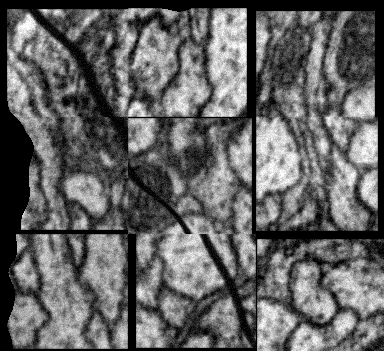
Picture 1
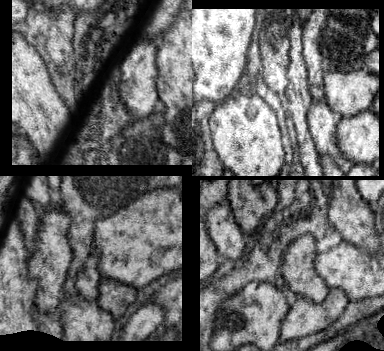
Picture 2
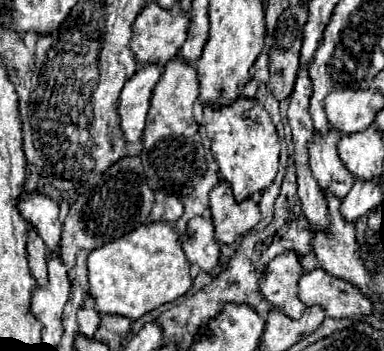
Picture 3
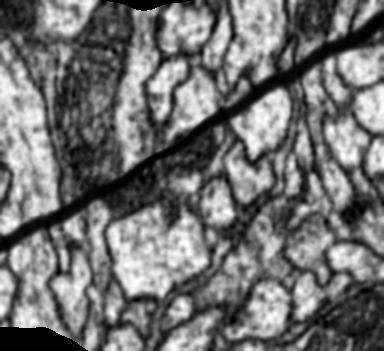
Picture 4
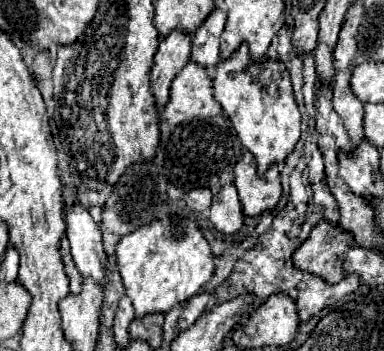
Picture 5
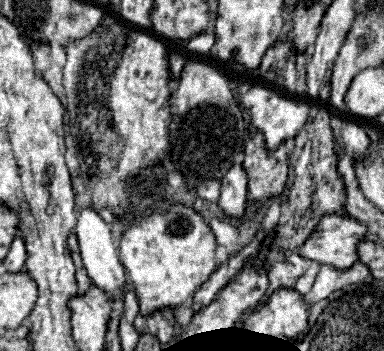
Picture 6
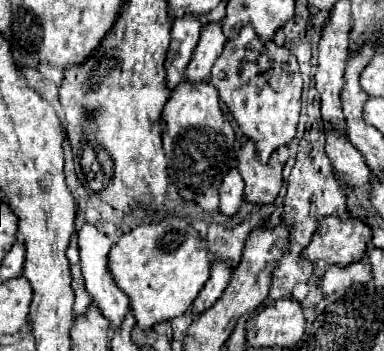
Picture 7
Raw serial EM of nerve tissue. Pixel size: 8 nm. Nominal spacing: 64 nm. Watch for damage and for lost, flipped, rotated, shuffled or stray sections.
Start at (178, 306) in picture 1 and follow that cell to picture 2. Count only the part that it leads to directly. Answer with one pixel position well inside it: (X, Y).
(115, 296)

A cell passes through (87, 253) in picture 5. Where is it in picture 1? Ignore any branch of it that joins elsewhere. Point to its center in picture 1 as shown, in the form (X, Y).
(88, 191)

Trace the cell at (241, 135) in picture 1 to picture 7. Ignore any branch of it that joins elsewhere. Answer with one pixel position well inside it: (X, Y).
(262, 84)

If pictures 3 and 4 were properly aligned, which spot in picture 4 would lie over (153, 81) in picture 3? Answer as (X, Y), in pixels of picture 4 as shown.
(175, 79)

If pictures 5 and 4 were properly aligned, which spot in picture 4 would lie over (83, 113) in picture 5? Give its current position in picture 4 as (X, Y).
(88, 125)

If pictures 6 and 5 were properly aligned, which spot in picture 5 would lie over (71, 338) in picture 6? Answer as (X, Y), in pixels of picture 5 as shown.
(66, 347)

